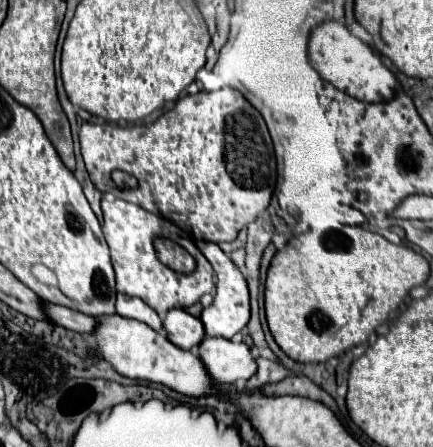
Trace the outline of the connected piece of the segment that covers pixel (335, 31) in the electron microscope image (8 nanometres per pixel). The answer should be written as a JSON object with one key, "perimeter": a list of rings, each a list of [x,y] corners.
{"perimeter":[[[324,21],[322,25],[318,25],[310,35],[308,57],[310,57],[310,65],[320,73],[322,79],[326,79],[336,89],[344,91],[346,95],[358,101],[366,101],[366,103],[390,101],[400,89],[396,75],[382,63],[382,59],[366,43],[354,37],[344,23]]]}

